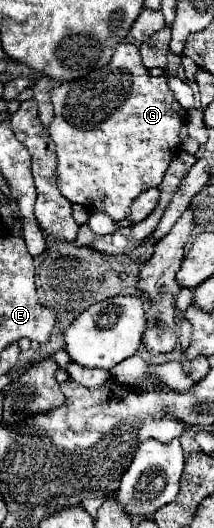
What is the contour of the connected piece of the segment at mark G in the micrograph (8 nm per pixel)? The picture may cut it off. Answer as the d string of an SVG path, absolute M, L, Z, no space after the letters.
M120 43L112 55L112 61L86 75L84 79L58 83L50 91L54 105L54 121L48 133L56 145L56 179L60 193L70 201L90 211L106 213L114 223L128 217L132 201L150 187L158 187L162 177L180 147L180 129L186 123L186 109L174 99L168 89L166 77L152 77L142 65L142 57L136 45Z

